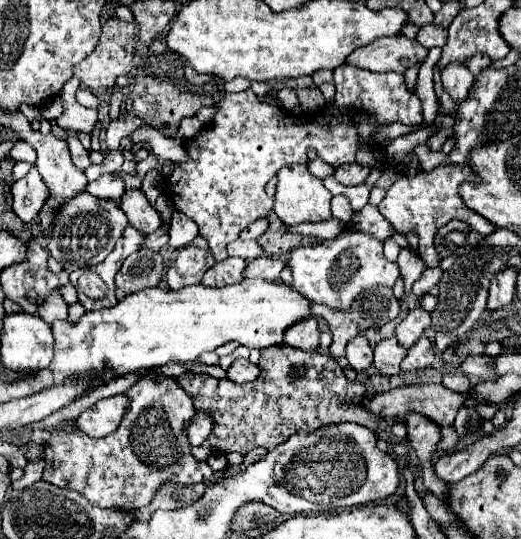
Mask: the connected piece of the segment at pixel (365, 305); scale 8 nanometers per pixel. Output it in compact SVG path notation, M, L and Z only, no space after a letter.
M373 287L371 291L365 291L363 295L359 295L359 299L355 299L355 307L351 307L349 313L339 313L329 307L315 305L315 303L311 303L311 313L317 313L317 317L323 317L329 323L331 333L333 333L333 343L329 345L329 357L339 359L345 355L345 347L347 347L349 339L355 337L359 331L363 331L367 327L383 327L387 321L395 319L399 315L399 301L395 299L395 295L389 287Z

